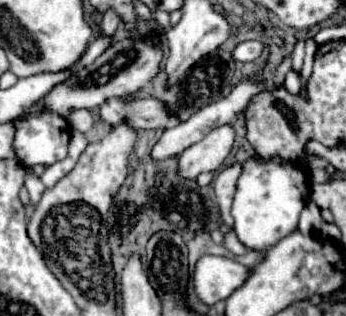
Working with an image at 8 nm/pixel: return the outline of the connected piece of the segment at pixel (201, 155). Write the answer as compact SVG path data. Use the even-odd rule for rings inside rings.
M230 125L212 129L202 141L190 145L180 155L180 175L194 179L204 171L216 171L228 157L234 137L236 133Z

